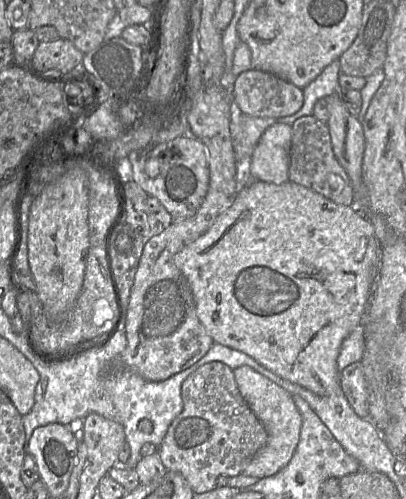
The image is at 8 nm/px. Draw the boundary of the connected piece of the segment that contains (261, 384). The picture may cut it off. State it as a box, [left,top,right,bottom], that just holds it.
[233,366,301,479]

